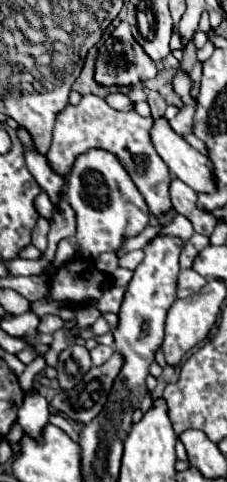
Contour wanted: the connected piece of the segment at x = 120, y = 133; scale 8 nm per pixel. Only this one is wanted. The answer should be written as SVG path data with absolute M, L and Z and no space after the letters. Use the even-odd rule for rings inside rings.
M92 94L84 96L78 106L68 104L64 112L60 112L60 116L56 118L54 132L52 132L52 146L46 154L48 166L58 176L66 176L80 154L92 148L102 148L106 152L112 152L120 160L120 164L130 174L132 182L136 184L136 188L140 190L144 198L164 198L164 212L170 212L172 210L172 202L170 202L172 174L152 144L152 138L150 138L152 124L154 124L152 118L142 118L134 110L120 112L110 108L106 100L98 96L92 96Z

